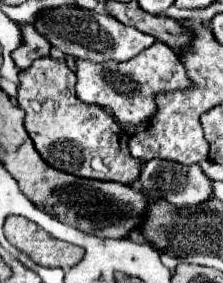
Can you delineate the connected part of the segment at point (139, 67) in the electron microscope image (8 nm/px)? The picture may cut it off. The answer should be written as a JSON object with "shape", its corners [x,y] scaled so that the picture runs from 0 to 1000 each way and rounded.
{"shape":[[[686,148],[659,177],[587,205],[578,219],[426,226],[399,212],[336,212],[336,269],[336,332],[354,353],[390,367],[435,367],[462,389],[507,396],[525,410],[525,431],[596,445],[668,424],[695,403],[695,339],[713,325],[839,311],[857,297],[821,226],[803,219],[803,198],[731,148]]]}

